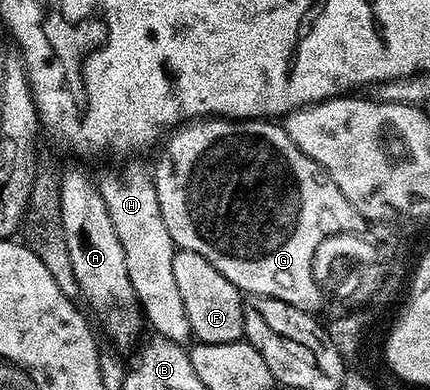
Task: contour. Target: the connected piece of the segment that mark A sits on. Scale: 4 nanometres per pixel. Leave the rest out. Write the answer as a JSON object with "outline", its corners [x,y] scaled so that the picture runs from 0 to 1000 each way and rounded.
{"outline":[[[149,436],[140,454],[140,526],[151,628],[184,726],[184,754],[202,764],[205,782],[221,795],[249,856],[247,877],[279,903],[302,903],[326,877],[323,856],[333,838],[337,849],[337,821],[300,721],[300,690],[291,690],[291,638],[281,638],[281,618],[272,618],[228,467],[193,438]]]}

